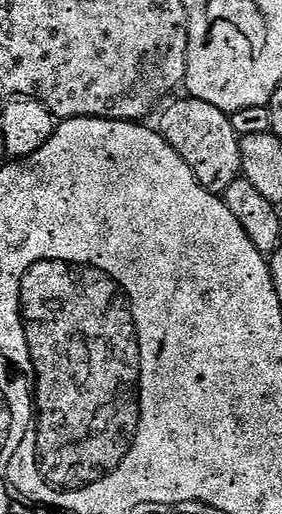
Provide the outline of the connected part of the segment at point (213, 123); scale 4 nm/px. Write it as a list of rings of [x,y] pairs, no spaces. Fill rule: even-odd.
[[[185,99],[178,100],[175,104],[167,103],[161,109],[162,121],[156,124],[157,131],[169,142],[172,150],[176,150],[176,154],[180,154],[180,158],[188,162],[199,184],[215,194],[226,192],[228,186],[232,186],[232,182],[236,182],[243,175],[240,135],[233,128],[233,122],[227,113],[208,102]]]

